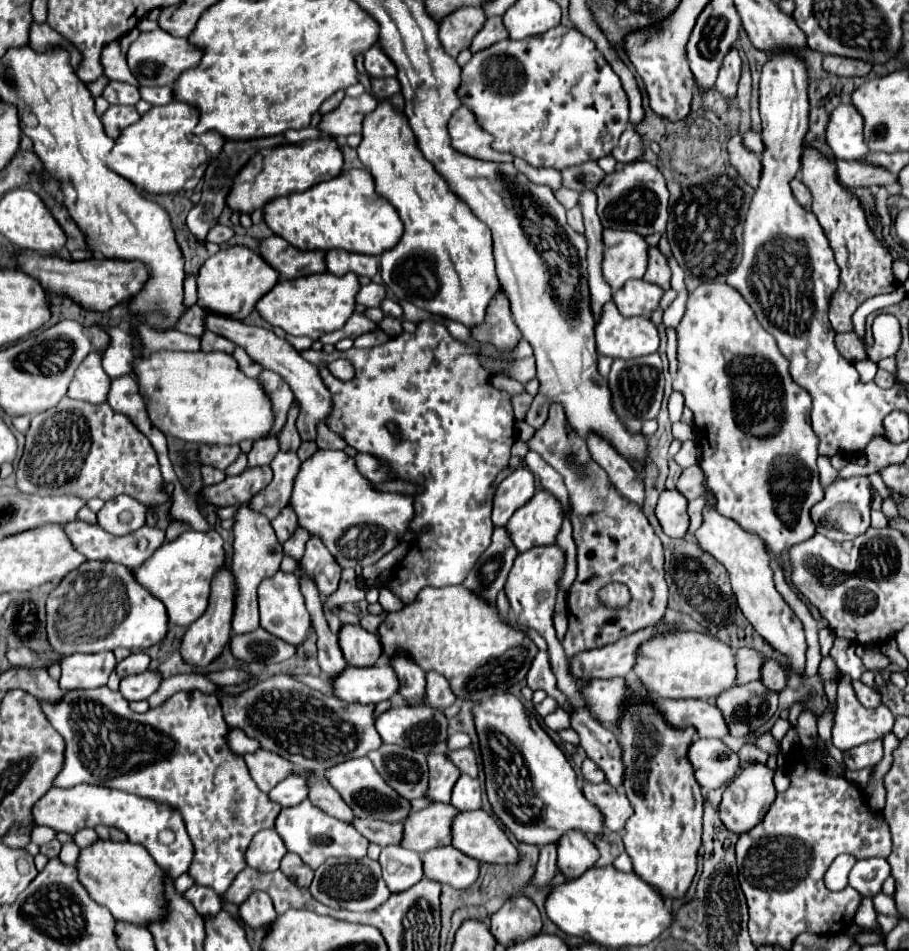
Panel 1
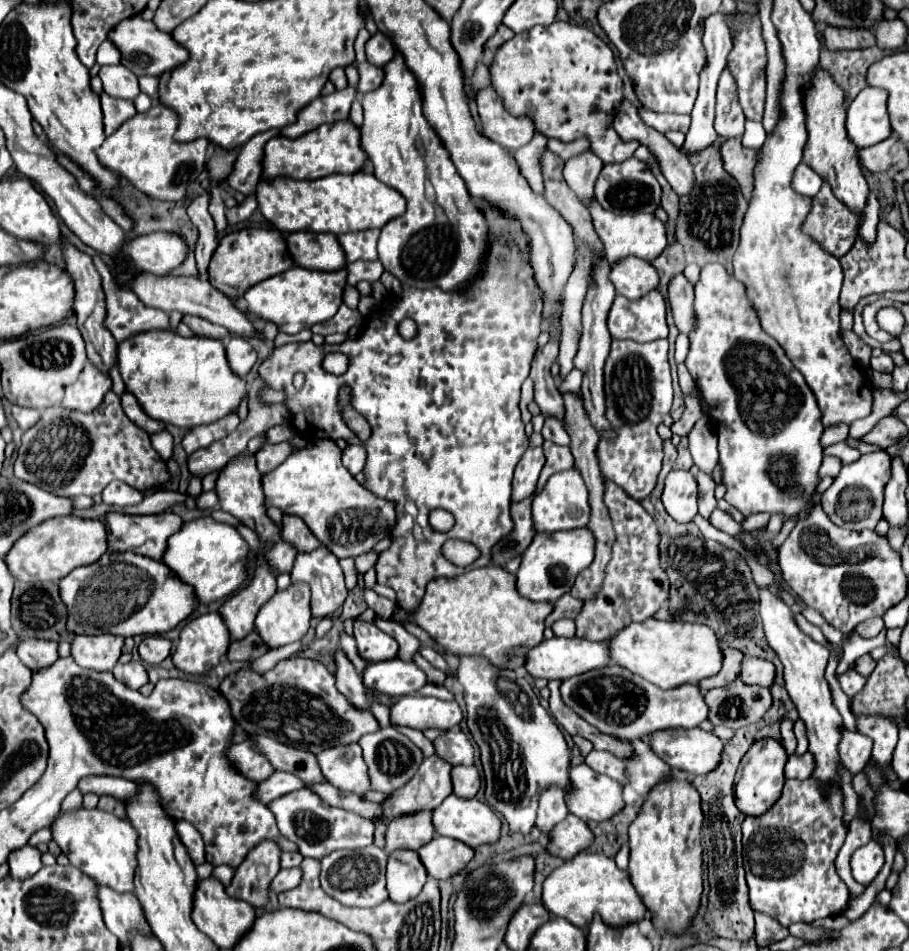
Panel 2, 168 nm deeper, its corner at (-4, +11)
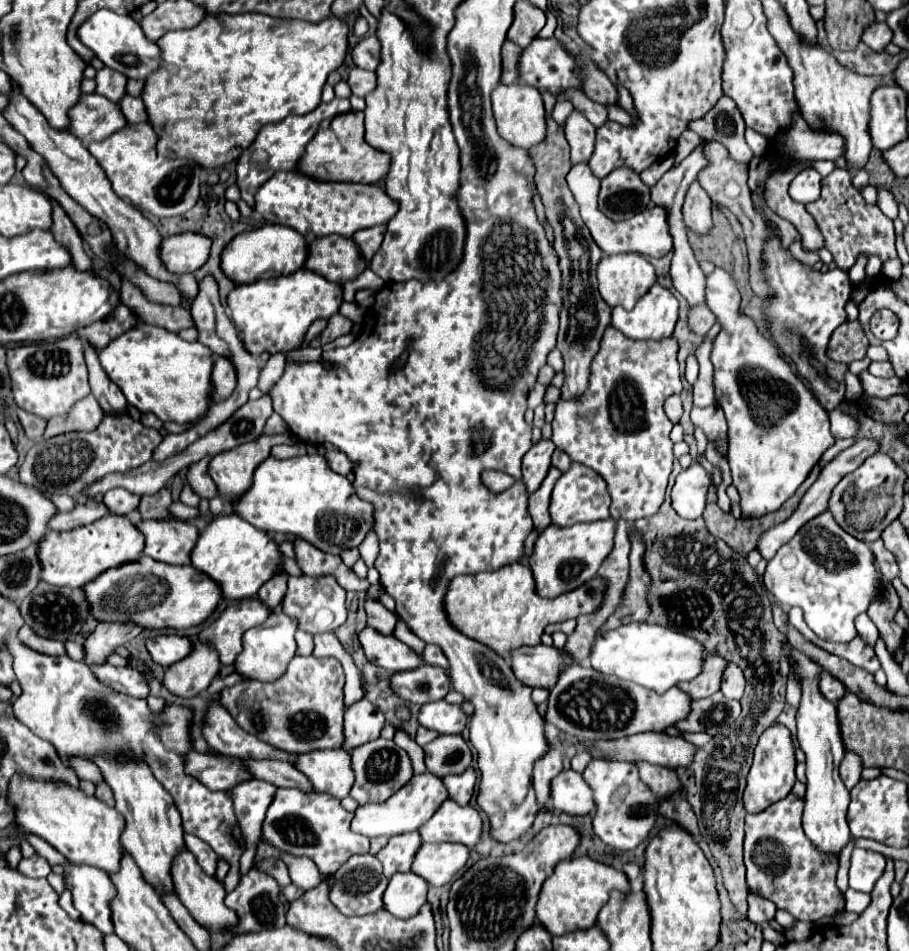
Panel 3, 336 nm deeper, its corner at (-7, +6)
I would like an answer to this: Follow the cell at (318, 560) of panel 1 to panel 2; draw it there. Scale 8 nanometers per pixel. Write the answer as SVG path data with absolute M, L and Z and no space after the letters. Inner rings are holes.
M317 548L309 554L297 554L291 570L291 582L307 582L311 590L311 616L333 616L347 598L343 582L343 570L339 560L325 548Z

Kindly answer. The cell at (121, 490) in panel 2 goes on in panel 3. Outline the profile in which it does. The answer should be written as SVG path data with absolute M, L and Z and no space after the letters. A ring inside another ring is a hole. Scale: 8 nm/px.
M110 489L108 493L104 493L104 505L116 515L126 515L134 511L138 503L140 503L140 497L136 497L134 493L128 493L126 489Z

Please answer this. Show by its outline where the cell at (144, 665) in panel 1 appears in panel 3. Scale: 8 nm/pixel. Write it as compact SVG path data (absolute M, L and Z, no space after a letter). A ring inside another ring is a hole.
M170 633L170 635L148 635L146 649L154 663L162 667L170 667L172 663L180 661L184 655L192 651L190 639Z

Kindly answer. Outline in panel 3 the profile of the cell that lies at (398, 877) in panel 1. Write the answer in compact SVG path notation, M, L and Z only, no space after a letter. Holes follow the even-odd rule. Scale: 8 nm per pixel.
M394 873L388 889L384 891L384 907L400 919L408 919L418 913L418 909L426 903L428 883L416 873Z

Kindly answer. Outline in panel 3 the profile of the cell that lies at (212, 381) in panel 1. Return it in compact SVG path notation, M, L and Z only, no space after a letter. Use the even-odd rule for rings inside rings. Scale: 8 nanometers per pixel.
M140 323L98 351L108 377L120 385L126 401L142 413L154 413L160 421L194 423L212 407L212 367L214 353L194 341L184 341L176 333L156 325Z

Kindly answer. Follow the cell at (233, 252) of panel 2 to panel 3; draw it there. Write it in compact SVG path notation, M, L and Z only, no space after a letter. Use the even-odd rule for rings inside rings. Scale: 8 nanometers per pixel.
M264 225L236 235L222 251L222 273L236 285L248 285L260 279L276 279L280 275L290 275L298 271L306 261L306 239L294 229L284 225Z

